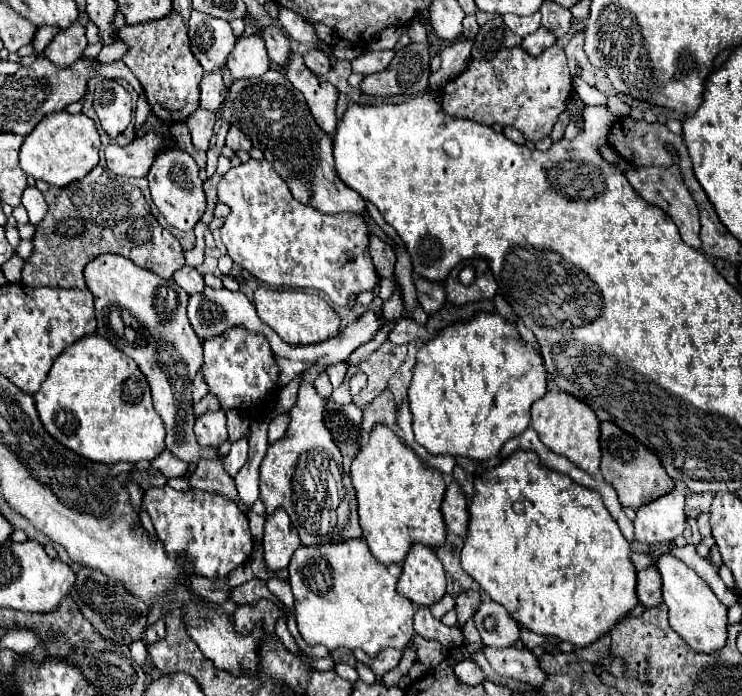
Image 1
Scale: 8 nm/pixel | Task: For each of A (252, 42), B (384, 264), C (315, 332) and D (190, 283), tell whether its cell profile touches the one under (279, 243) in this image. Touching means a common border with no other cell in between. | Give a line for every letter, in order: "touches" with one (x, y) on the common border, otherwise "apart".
A: apart
B: touches (370, 256)
C: touches (300, 289)
D: apart

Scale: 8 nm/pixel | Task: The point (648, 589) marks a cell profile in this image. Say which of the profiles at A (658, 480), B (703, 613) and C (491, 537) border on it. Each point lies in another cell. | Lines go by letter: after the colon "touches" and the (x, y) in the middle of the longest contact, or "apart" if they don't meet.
A: apart
B: touches (660, 582)
C: touches (636, 587)

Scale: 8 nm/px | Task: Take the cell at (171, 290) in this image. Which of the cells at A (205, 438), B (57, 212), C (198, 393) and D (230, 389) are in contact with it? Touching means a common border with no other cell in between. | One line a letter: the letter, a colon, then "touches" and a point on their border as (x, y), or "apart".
A: touches (197, 440)
B: touches (127, 259)
C: touches (192, 388)
D: touches (202, 356)

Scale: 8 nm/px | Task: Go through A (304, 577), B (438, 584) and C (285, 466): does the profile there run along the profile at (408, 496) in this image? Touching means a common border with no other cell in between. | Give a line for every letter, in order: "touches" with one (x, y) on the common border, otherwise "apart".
A: touches (375, 556)
B: touches (411, 548)
C: touches (356, 507)

